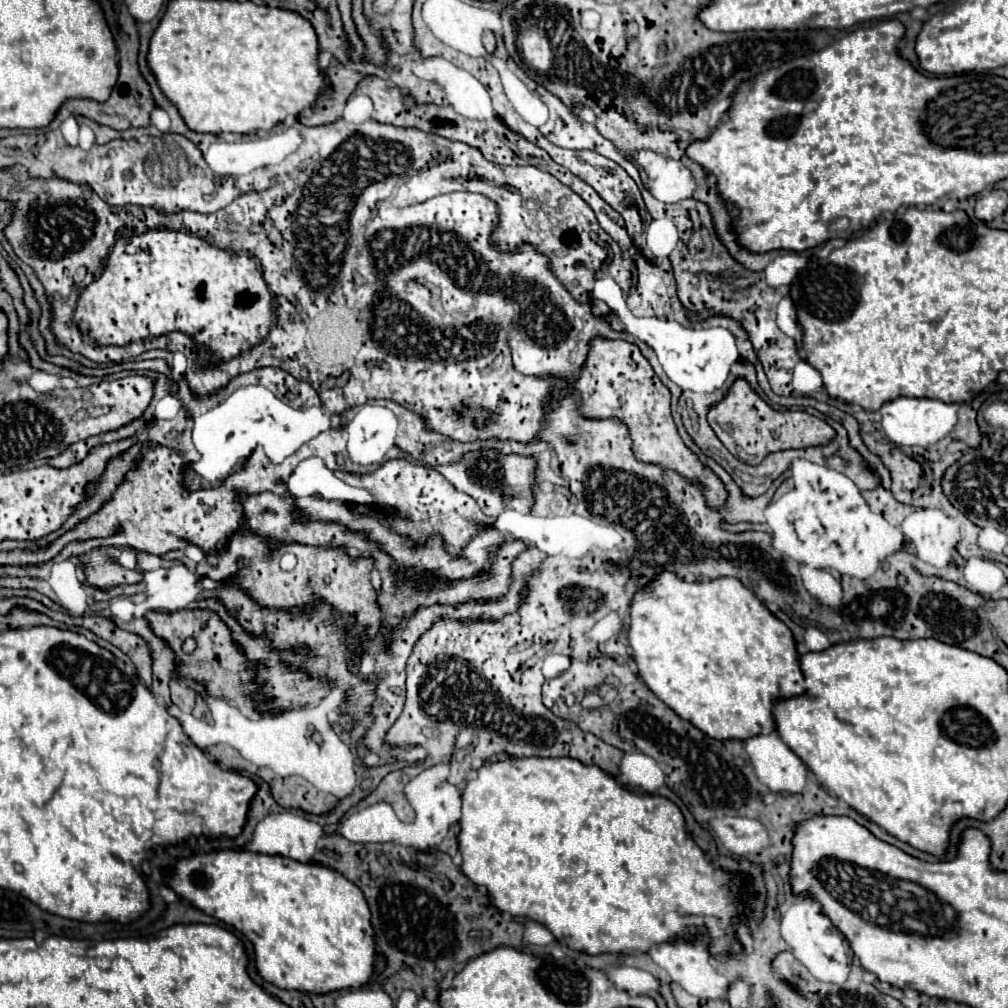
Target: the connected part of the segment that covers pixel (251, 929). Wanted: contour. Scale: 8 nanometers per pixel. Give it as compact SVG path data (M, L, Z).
M219 849L193 855L191 859L179 859L171 871L165 871L165 877L167 885L181 899L243 933L253 943L257 973L279 989L329 993L337 989L361 987L373 973L375 939L367 901L359 887L335 869L317 863L299 863L281 855L246 849Z

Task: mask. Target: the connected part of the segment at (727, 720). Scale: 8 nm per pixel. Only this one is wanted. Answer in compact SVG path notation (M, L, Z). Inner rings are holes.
M661 571L657 573L645 587L641 587L631 601L631 623L627 629L627 641L629 647L633 651L633 661L637 663L637 671L639 671L639 679L649 687L649 691L653 691L667 707L671 707L679 717L695 723L695 727L699 727L701 731L707 731L707 735L711 735L713 739L747 739L747 735L759 735L759 733L767 733L775 729L775 721L773 721L773 705L777 699L785 699L785 697L795 697L801 695L805 691L805 681L803 681L803 673L799 669L799 655L795 649L795 641L793 635L789 631L789 627L785 623L781 623L755 595L753 591L745 589L739 579L733 577L719 577L719 579L709 579L709 581L685 581L681 577L677 577L671 571Z

